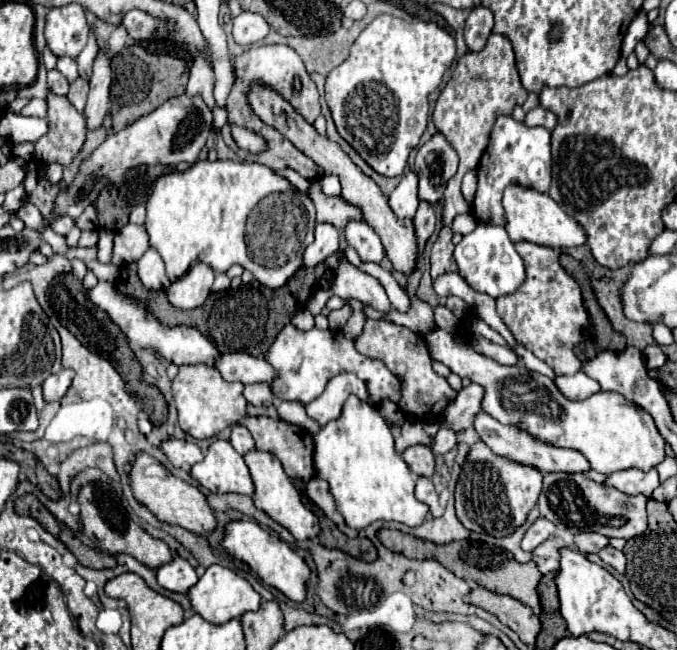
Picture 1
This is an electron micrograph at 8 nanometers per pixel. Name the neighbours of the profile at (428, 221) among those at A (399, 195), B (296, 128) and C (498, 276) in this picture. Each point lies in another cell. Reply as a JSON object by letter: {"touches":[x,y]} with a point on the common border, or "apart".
{"A":{"touches":[416,209]},"B":{"touches":[416,237]},"C":"apart"}

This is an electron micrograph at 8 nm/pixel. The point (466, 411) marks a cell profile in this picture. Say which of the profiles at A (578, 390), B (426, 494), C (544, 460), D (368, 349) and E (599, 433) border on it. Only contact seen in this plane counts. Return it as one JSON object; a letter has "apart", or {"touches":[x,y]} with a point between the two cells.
{"A":"apart","B":"apart","C":{"touches":[474,418]},"D":{"touches":[448,404]},"E":{"touches":[483,392]}}

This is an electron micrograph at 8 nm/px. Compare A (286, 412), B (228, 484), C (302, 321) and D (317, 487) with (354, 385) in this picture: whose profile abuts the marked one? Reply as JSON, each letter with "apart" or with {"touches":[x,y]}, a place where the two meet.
{"A":{"touches":[311,418]},"B":"apart","C":"apart","D":"apart"}

